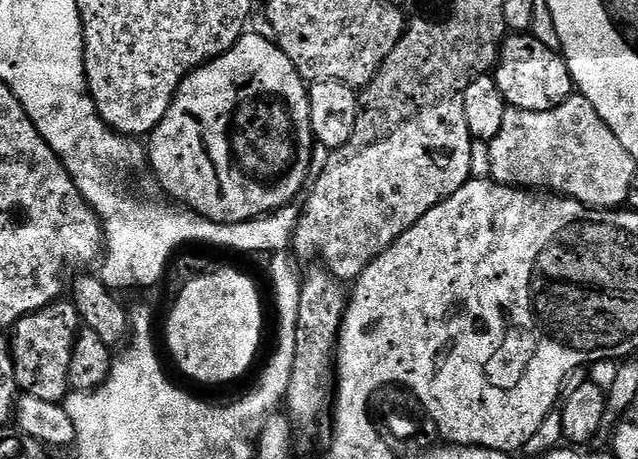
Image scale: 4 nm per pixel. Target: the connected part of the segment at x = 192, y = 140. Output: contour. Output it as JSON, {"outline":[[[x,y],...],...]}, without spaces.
{"outline":[[[243,34],[241,39],[234,42],[232,49],[228,49],[223,55],[216,56],[208,63],[203,63],[201,67],[191,71],[182,80],[164,121],[160,121],[160,125],[148,139],[150,142],[150,147],[148,143],[149,166],[154,166],[154,175],[158,178],[159,185],[171,195],[169,198],[175,204],[193,211],[195,215],[203,215],[205,219],[211,219],[214,223],[243,223],[249,219],[258,219],[262,215],[269,215],[272,211],[278,211],[281,207],[293,204],[294,198],[298,194],[300,194],[299,196],[303,194],[304,188],[311,178],[310,158],[314,155],[316,140],[312,129],[312,117],[310,116],[308,84],[305,79],[300,77],[300,73],[292,65],[290,58],[278,48],[277,42],[271,41],[269,38],[266,40],[262,35],[250,34]]]}

